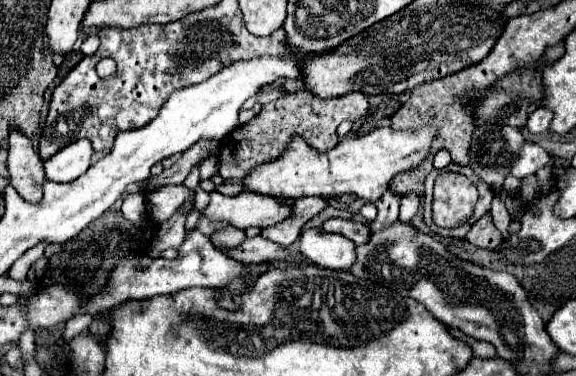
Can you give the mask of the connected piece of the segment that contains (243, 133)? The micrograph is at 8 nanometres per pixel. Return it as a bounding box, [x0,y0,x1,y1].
[219,90,369,180]

